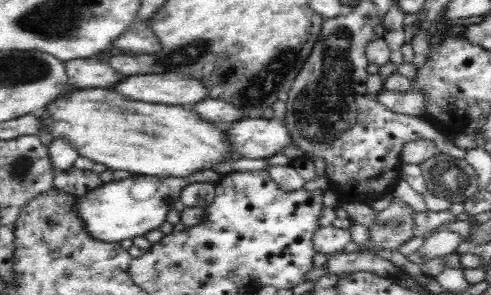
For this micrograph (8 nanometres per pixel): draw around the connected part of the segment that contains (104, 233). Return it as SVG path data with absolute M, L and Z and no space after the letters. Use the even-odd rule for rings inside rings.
M203 170L202 173L191 174L190 178L156 178L151 176L131 174L128 179L104 183L98 190L78 197L77 210L85 220L86 231L95 239L107 243L121 242L123 239L143 237L152 229L159 229L165 221L169 205L165 199L180 197L182 190L194 183L216 184L222 175L213 170Z

